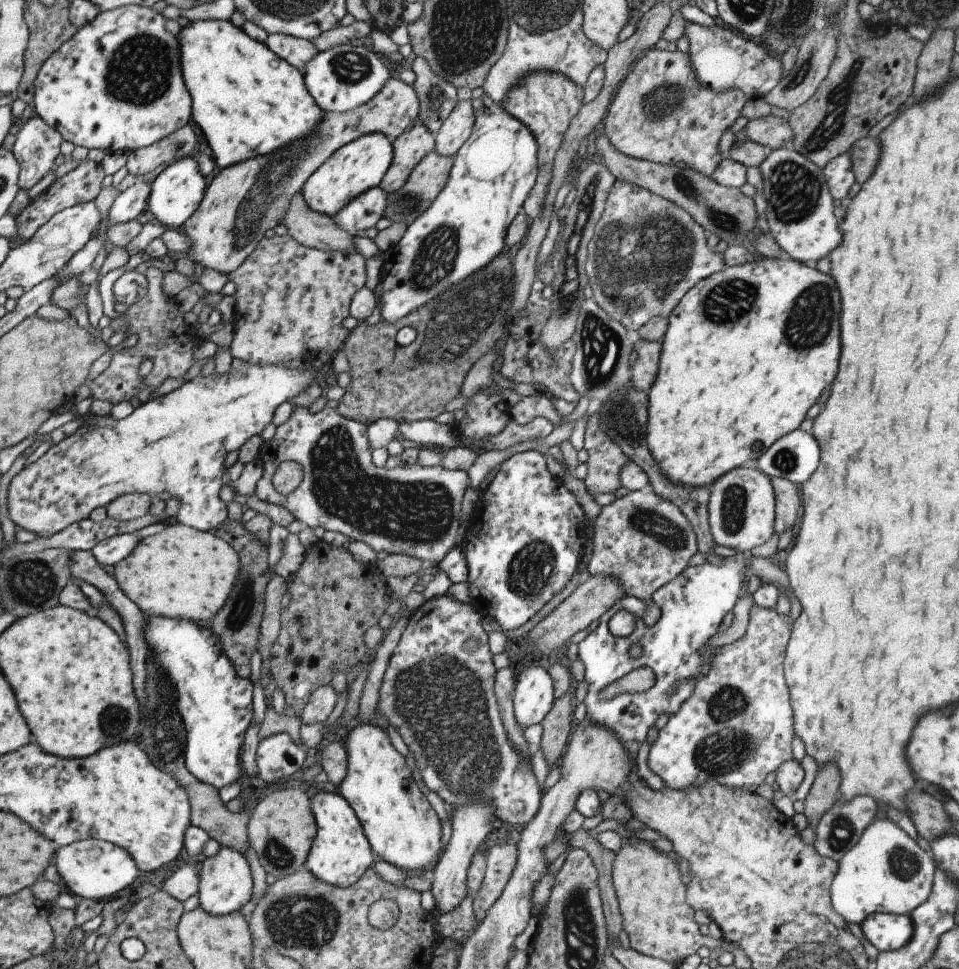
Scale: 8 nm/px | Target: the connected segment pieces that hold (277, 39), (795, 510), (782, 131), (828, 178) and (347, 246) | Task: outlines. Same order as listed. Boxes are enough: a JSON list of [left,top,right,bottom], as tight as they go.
[[264,33,317,72],[769,477,799,535],[741,115,792,150],[822,152,854,198],[281,192,354,253]]

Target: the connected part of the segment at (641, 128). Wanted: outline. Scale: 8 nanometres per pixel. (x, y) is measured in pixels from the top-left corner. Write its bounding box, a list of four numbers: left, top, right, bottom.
[603,48,745,177]

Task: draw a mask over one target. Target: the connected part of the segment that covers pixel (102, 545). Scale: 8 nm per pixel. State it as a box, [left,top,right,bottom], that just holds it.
[90,533,138,569]

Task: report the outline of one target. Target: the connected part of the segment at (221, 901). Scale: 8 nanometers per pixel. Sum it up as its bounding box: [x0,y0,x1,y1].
[198,846,251,915]

